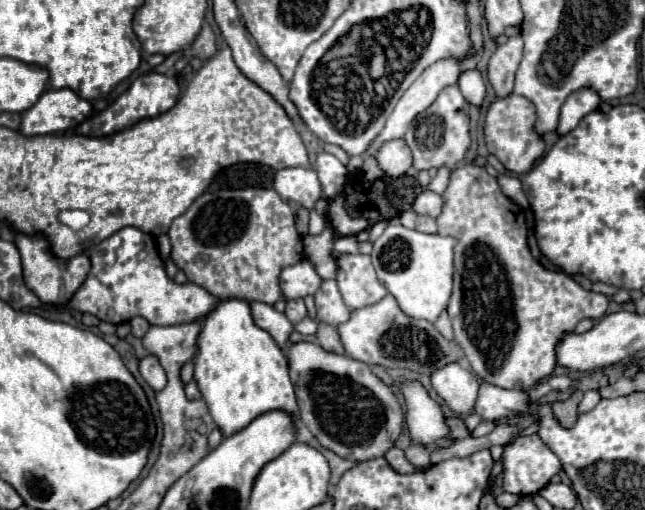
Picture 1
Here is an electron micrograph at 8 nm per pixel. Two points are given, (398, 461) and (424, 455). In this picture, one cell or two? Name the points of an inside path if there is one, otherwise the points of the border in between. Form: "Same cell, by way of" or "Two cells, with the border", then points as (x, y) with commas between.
Two cells, with the border (404, 451), (404, 454), (406, 455), (408, 462), (410, 464), (413, 464), (413, 467), (419, 469)

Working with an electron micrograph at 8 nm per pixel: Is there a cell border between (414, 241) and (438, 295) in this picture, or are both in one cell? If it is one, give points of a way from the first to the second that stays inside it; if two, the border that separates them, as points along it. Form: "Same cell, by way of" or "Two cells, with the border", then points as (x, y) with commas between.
Same cell, by way of (428, 268)

